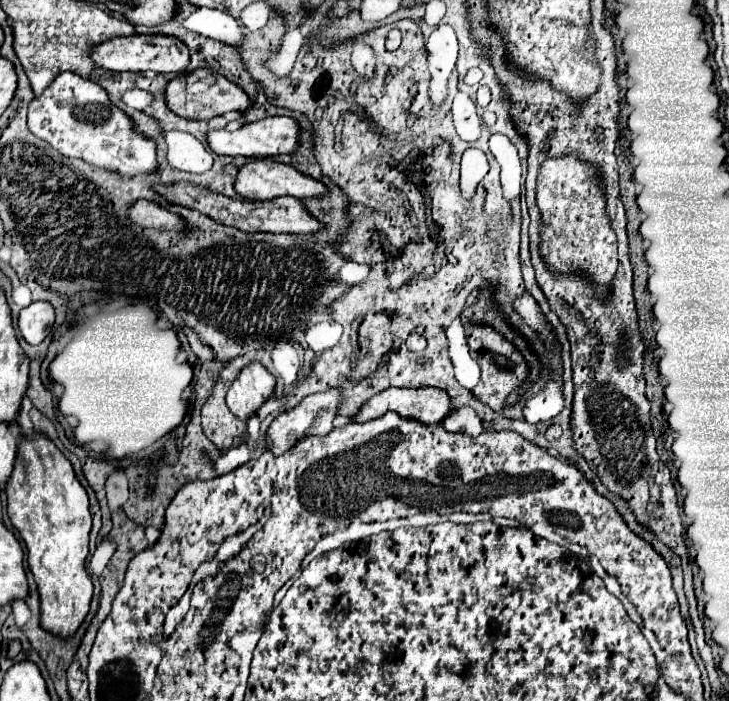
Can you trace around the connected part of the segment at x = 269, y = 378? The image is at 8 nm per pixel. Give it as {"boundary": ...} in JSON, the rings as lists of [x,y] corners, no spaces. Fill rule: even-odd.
{"boundary":[[[257,361],[243,367],[227,391],[227,407],[239,419],[251,417],[275,389],[275,377]]]}

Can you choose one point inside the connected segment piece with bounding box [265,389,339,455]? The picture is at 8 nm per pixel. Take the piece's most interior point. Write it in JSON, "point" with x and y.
{"point":[314,415]}

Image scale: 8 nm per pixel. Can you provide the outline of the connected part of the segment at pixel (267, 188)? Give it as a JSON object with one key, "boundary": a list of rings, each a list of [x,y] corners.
{"boundary":[[[253,159],[247,165],[243,165],[237,175],[235,175],[235,193],[239,197],[245,199],[253,199],[253,201],[267,201],[267,199],[275,199],[275,197],[283,197],[283,195],[291,195],[291,197],[317,197],[323,195],[327,191],[327,187],[303,173],[299,173],[297,169],[293,169],[291,165],[279,163],[275,159]]]}

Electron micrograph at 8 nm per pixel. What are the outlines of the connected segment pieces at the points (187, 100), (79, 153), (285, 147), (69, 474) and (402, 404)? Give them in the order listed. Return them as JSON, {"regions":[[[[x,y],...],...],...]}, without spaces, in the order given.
{"regions":[[[[195,69],[185,71],[177,77],[173,77],[165,87],[165,103],[167,107],[185,119],[213,119],[217,115],[223,115],[227,111],[245,111],[251,107],[249,97],[243,93],[241,87],[227,81],[223,75],[211,71],[211,69]]],[[[59,73],[51,87],[29,103],[27,125],[33,135],[51,143],[65,157],[79,157],[95,167],[117,171],[125,177],[157,169],[155,143],[135,133],[131,119],[109,103],[107,91],[97,83],[71,73]]],[[[265,117],[261,121],[247,123],[237,131],[219,129],[207,133],[207,143],[217,155],[243,155],[243,157],[273,157],[283,153],[293,153],[299,147],[299,127],[291,117]]],[[[33,433],[33,439],[21,435],[19,441],[19,455],[5,489],[7,513],[27,547],[27,563],[41,601],[41,627],[71,639],[85,621],[93,597],[93,581],[85,567],[91,531],[89,499],[69,459],[45,435]]],[[[385,389],[375,397],[371,397],[367,403],[363,403],[357,415],[351,417],[351,421],[365,423],[365,421],[383,417],[387,411],[395,411],[397,415],[415,419],[423,425],[439,425],[449,415],[449,395],[441,389]]]]}

